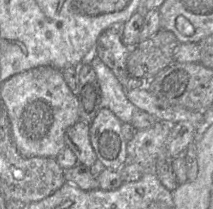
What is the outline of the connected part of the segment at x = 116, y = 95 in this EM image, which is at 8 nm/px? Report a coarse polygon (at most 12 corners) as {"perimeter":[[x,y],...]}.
{"perimeter":[[91,53],[101,108],[131,123],[138,108],[114,73]]}

